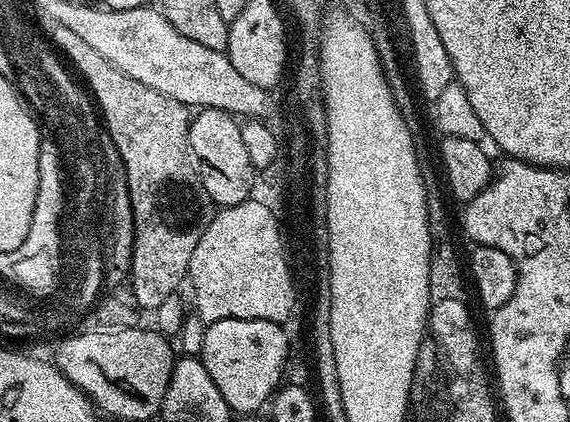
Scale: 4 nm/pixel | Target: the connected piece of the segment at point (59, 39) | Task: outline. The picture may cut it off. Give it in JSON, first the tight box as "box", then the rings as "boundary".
{"box":[53,28,216,308],"boundary":[[[61,28],[54,32],[53,45],[64,58],[66,53],[65,61],[76,74],[78,69],[77,77],[92,95],[105,132],[110,135],[126,165],[134,222],[129,293],[139,307],[157,308],[179,289],[177,286],[181,282],[183,284],[189,272],[192,252],[216,213],[214,203],[202,187],[198,167],[190,153],[191,107],[132,79],[104,60],[76,33]]]}

